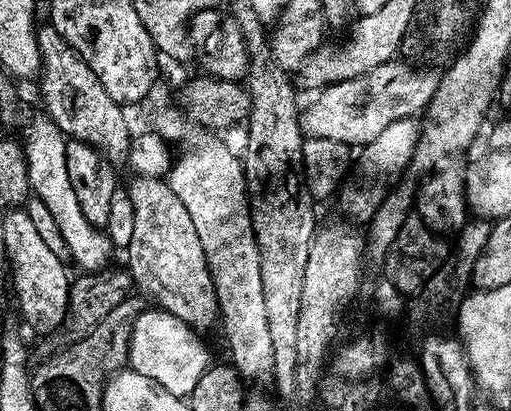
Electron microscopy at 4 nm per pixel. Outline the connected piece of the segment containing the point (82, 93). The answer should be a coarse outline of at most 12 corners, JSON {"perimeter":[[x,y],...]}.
{"perimeter":[[50,26],[40,27],[43,104],[64,137],[118,162],[124,109]]}

